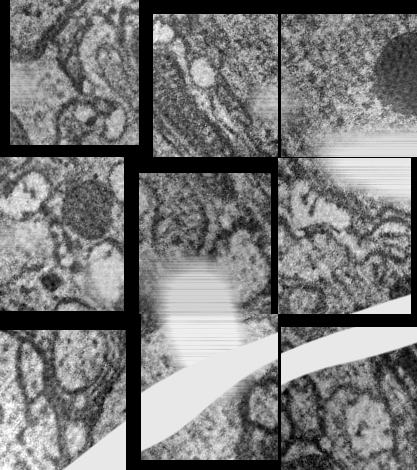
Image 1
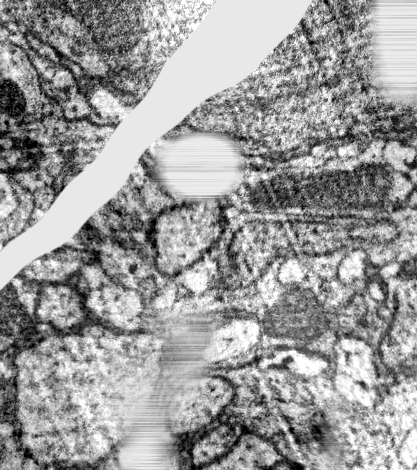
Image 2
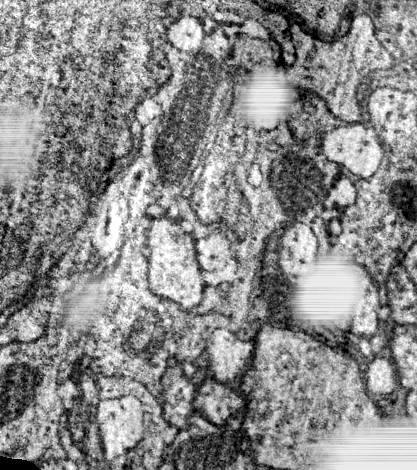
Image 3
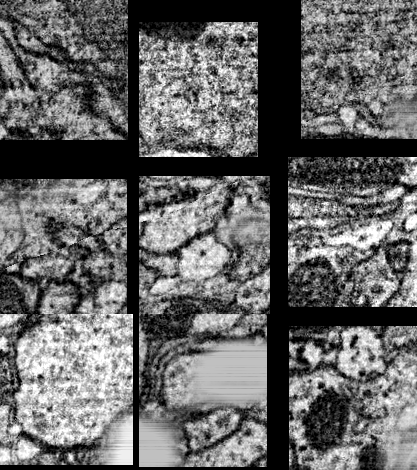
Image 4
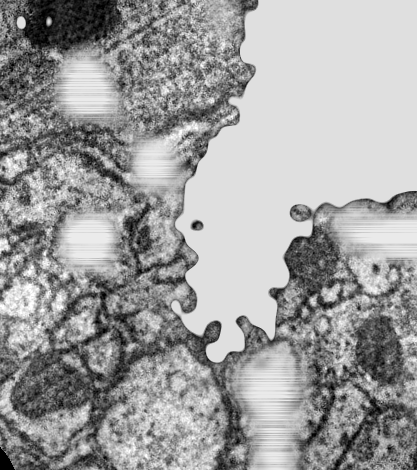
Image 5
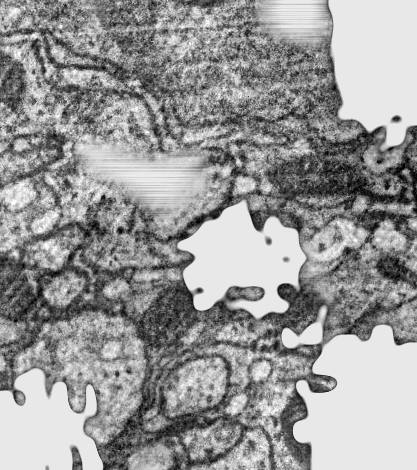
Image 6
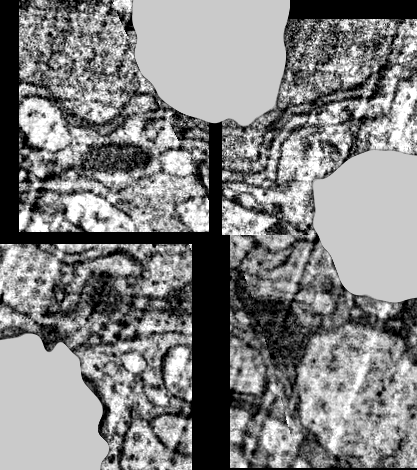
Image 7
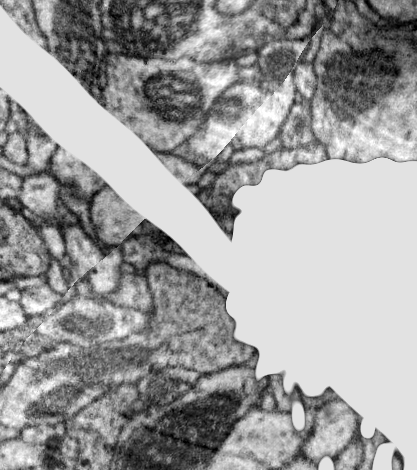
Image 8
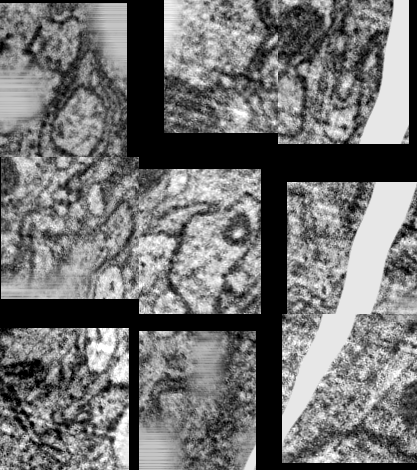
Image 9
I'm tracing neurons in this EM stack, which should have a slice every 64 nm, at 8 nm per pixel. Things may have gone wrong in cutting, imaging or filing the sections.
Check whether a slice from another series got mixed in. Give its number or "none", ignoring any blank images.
8

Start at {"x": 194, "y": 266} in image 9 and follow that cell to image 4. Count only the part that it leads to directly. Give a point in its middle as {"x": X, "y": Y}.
{"x": 171, "y": 223}

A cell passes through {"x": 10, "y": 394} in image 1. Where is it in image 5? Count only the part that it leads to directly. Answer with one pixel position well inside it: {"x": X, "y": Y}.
{"x": 345, "y": 417}

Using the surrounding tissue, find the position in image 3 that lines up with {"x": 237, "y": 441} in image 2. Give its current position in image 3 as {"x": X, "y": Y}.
{"x": 407, "y": 273}

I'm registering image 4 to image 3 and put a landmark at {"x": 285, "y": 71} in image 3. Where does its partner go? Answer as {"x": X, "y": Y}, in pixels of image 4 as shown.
{"x": 413, "y": 247}

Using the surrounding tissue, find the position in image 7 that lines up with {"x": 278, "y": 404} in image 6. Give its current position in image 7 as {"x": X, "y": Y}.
{"x": 115, "y": 396}

